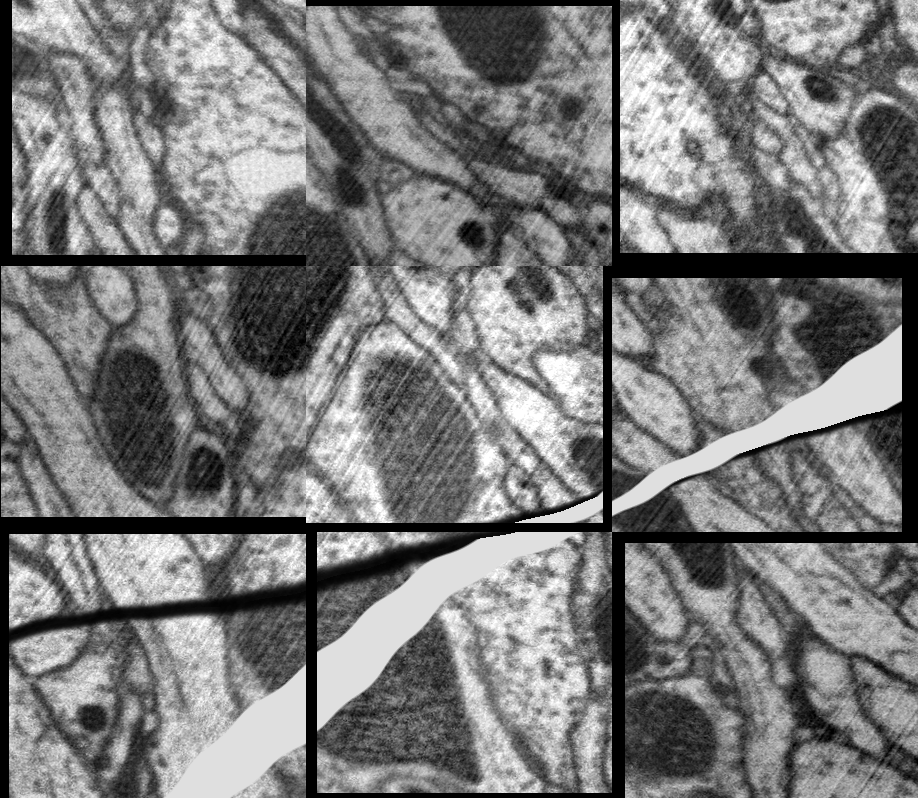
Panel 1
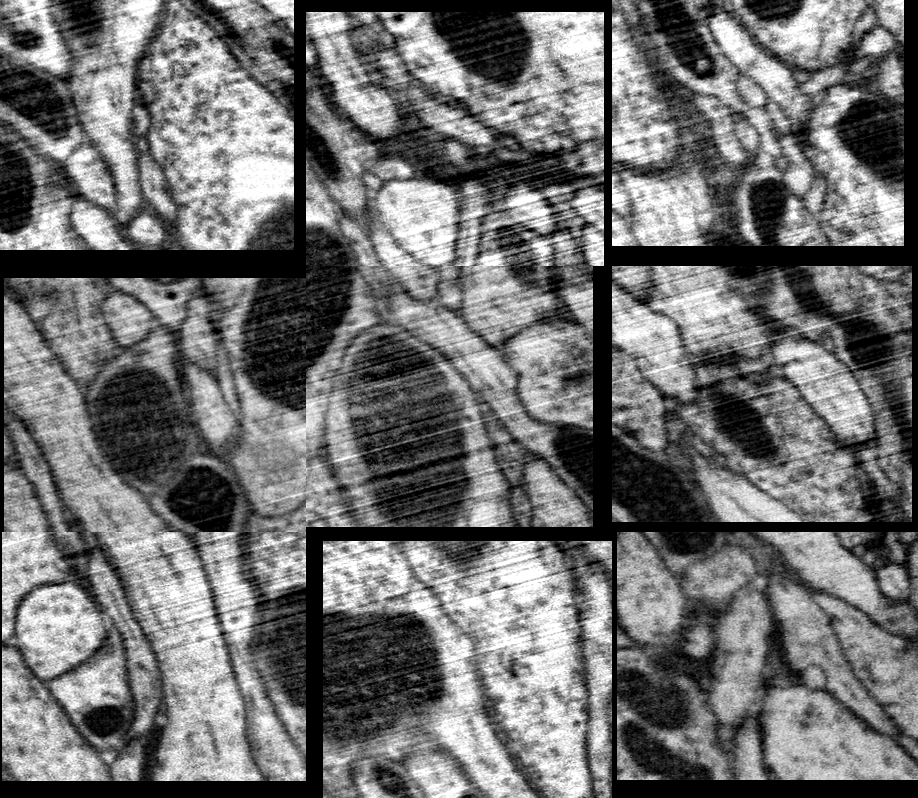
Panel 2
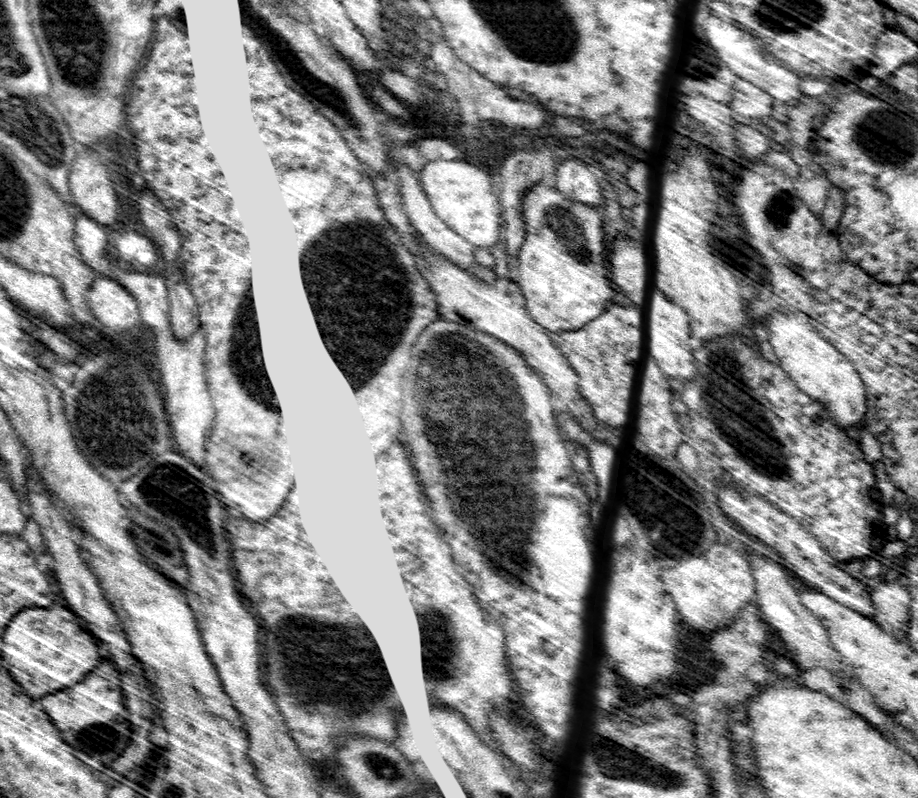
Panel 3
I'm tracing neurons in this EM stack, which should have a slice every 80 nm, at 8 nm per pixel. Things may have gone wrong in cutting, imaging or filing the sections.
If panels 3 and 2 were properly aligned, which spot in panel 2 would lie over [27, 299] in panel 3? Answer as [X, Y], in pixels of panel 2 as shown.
[43, 306]

